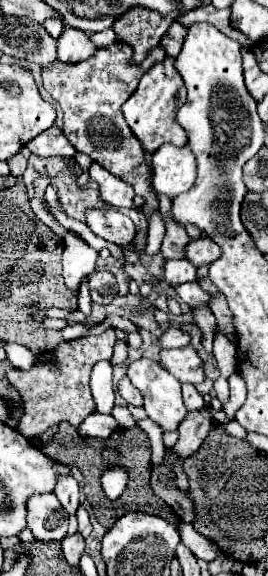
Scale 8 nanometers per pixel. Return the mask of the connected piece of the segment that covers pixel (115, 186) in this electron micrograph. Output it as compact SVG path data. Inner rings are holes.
M93 163L89 167L89 175L91 175L93 181L99 183L99 191L101 191L103 201L107 201L113 207L127 207L127 209L141 211L139 207L133 205L133 195L135 193L133 193L133 187L131 185L127 185L119 177L107 173L99 163Z

